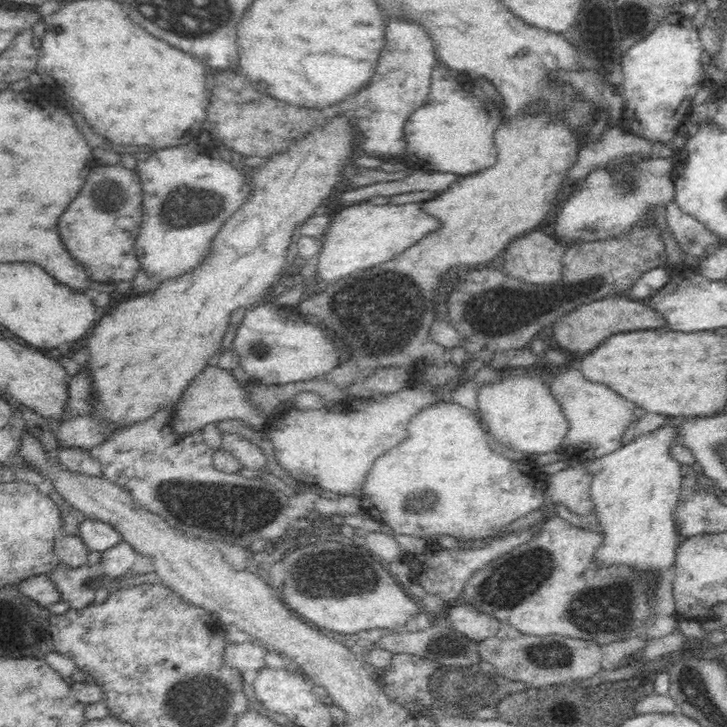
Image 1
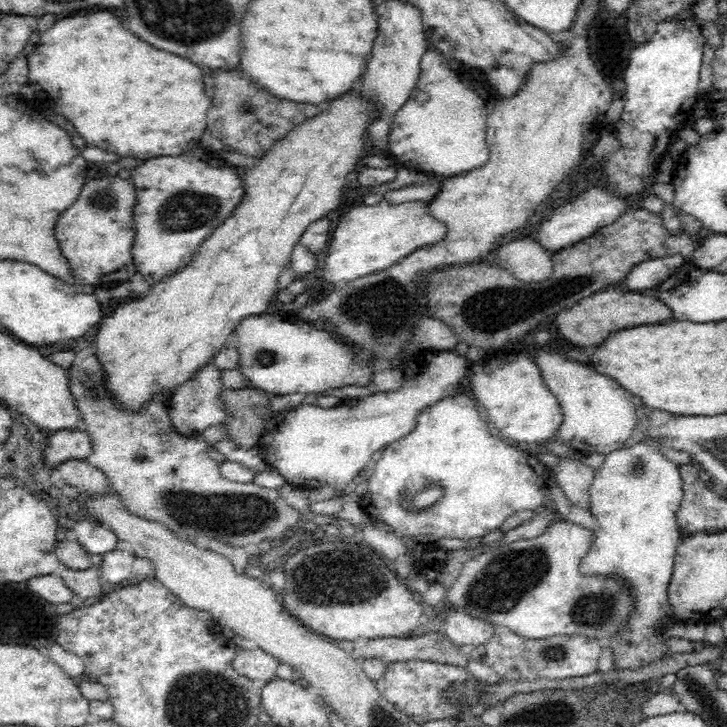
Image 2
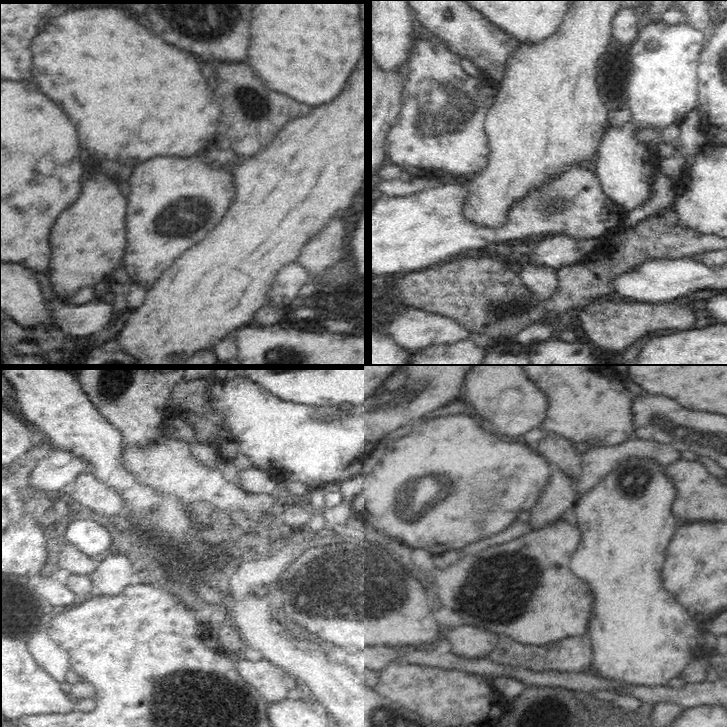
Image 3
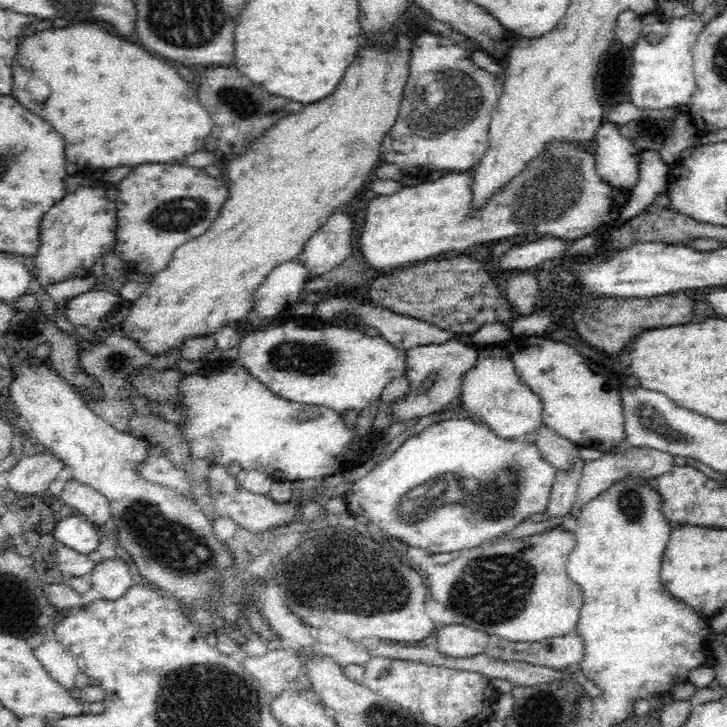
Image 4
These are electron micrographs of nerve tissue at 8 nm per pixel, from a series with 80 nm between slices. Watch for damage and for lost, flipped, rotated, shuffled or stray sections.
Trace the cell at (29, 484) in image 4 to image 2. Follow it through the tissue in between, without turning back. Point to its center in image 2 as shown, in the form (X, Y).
(73, 444)

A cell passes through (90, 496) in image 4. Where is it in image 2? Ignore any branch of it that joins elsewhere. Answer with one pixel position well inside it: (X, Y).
(79, 474)

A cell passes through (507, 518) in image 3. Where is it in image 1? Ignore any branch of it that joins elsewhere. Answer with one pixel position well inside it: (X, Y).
(445, 483)

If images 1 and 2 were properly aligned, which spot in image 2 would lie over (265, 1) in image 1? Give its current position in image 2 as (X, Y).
(268, 0)

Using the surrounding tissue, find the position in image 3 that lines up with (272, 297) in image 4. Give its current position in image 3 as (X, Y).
(268, 302)

